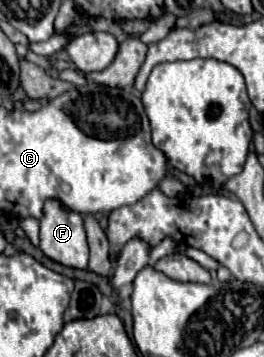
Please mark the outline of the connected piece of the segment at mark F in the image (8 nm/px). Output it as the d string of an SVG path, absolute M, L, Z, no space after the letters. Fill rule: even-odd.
M56 199L46 201L40 219L40 249L62 265L86 269L88 243L82 215L66 209Z

